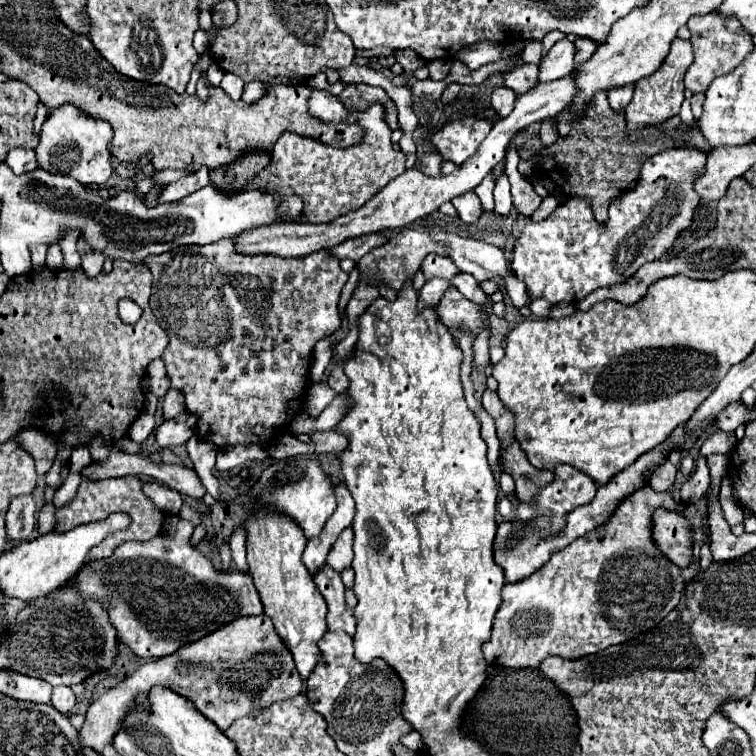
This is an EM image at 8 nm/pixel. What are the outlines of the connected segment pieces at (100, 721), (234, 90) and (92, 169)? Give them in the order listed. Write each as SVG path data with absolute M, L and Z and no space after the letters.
M266 615L244 617L208 633L196 643L180 647L180 651L166 655L164 659L148 661L114 689L106 691L88 707L86 721L78 731L80 743L102 753L102 749L112 743L112 737L128 709L136 701L144 701L150 687L158 683L192 699L196 709L212 719L222 731L226 731L238 717L256 715L276 701L292 699L304 687L304 681L294 667L292 653L276 635L272 621Z
M225 73L220 84L220 87L232 100L241 99L244 86L242 79L232 73Z
M62 105L54 109L42 125L40 143L36 147L38 167L58 175L70 175L82 185L104 185L112 175L112 155L108 151L110 139L112 129L106 121L84 115L72 105Z

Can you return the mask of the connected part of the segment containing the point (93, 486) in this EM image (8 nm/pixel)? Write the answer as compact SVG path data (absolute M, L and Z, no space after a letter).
M128 475L126 477L118 477L118 479L100 479L100 481L90 481L90 479L84 479L84 483L80 483L80 489L78 489L78 495L76 499L58 509L56 511L56 529L54 531L68 531L68 529L74 529L76 525L82 525L82 523L90 523L90 521L98 521L98 519L104 519L108 517L110 513L114 511L124 511L132 517L132 527L128 527L126 531L120 531L120 533L114 533L110 535L104 543L100 543L98 547L92 549L90 557L88 557L88 563L94 561L94 559L104 559L108 555L112 555L114 547L118 547L120 543L124 541L146 541L154 535L158 535L160 527L162 527L162 513L150 503L150 499L140 491L140 487L130 487L130 479Z

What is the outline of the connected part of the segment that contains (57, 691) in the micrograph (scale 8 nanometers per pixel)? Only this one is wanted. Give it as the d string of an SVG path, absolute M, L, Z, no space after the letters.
M54 687L52 701L50 701L52 707L56 707L60 713L68 715L68 713L72 713L74 703L76 703L76 697L74 697L74 693L72 693L70 687Z

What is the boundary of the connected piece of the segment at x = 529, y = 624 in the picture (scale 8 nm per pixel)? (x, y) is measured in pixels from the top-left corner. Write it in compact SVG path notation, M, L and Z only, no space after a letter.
M648 485L636 491L630 499L624 499L610 523L596 527L594 531L578 537L574 543L552 555L552 559L528 579L506 585L502 589L502 605L496 611L492 637L484 643L482 653L488 665L500 665L508 669L538 667L542 659L560 655L564 659L576 659L582 655L598 653L610 645L624 643L636 635L656 627L680 601L686 587L680 567L670 563L652 543L650 525L652 511L664 507L674 511L676 501L670 493L656 493Z

